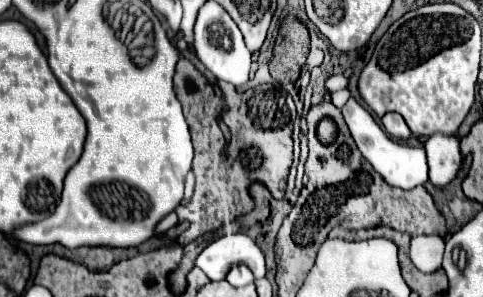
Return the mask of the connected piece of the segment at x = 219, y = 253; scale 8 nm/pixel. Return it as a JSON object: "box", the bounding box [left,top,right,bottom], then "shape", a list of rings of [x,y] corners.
{"box":[197,235,265,281],"shape":[[[225,235],[213,241],[209,247],[205,247],[205,253],[197,257],[197,267],[211,279],[211,281],[221,281],[229,273],[233,265],[247,265],[255,279],[265,277],[265,259],[257,243],[243,235]]]}

